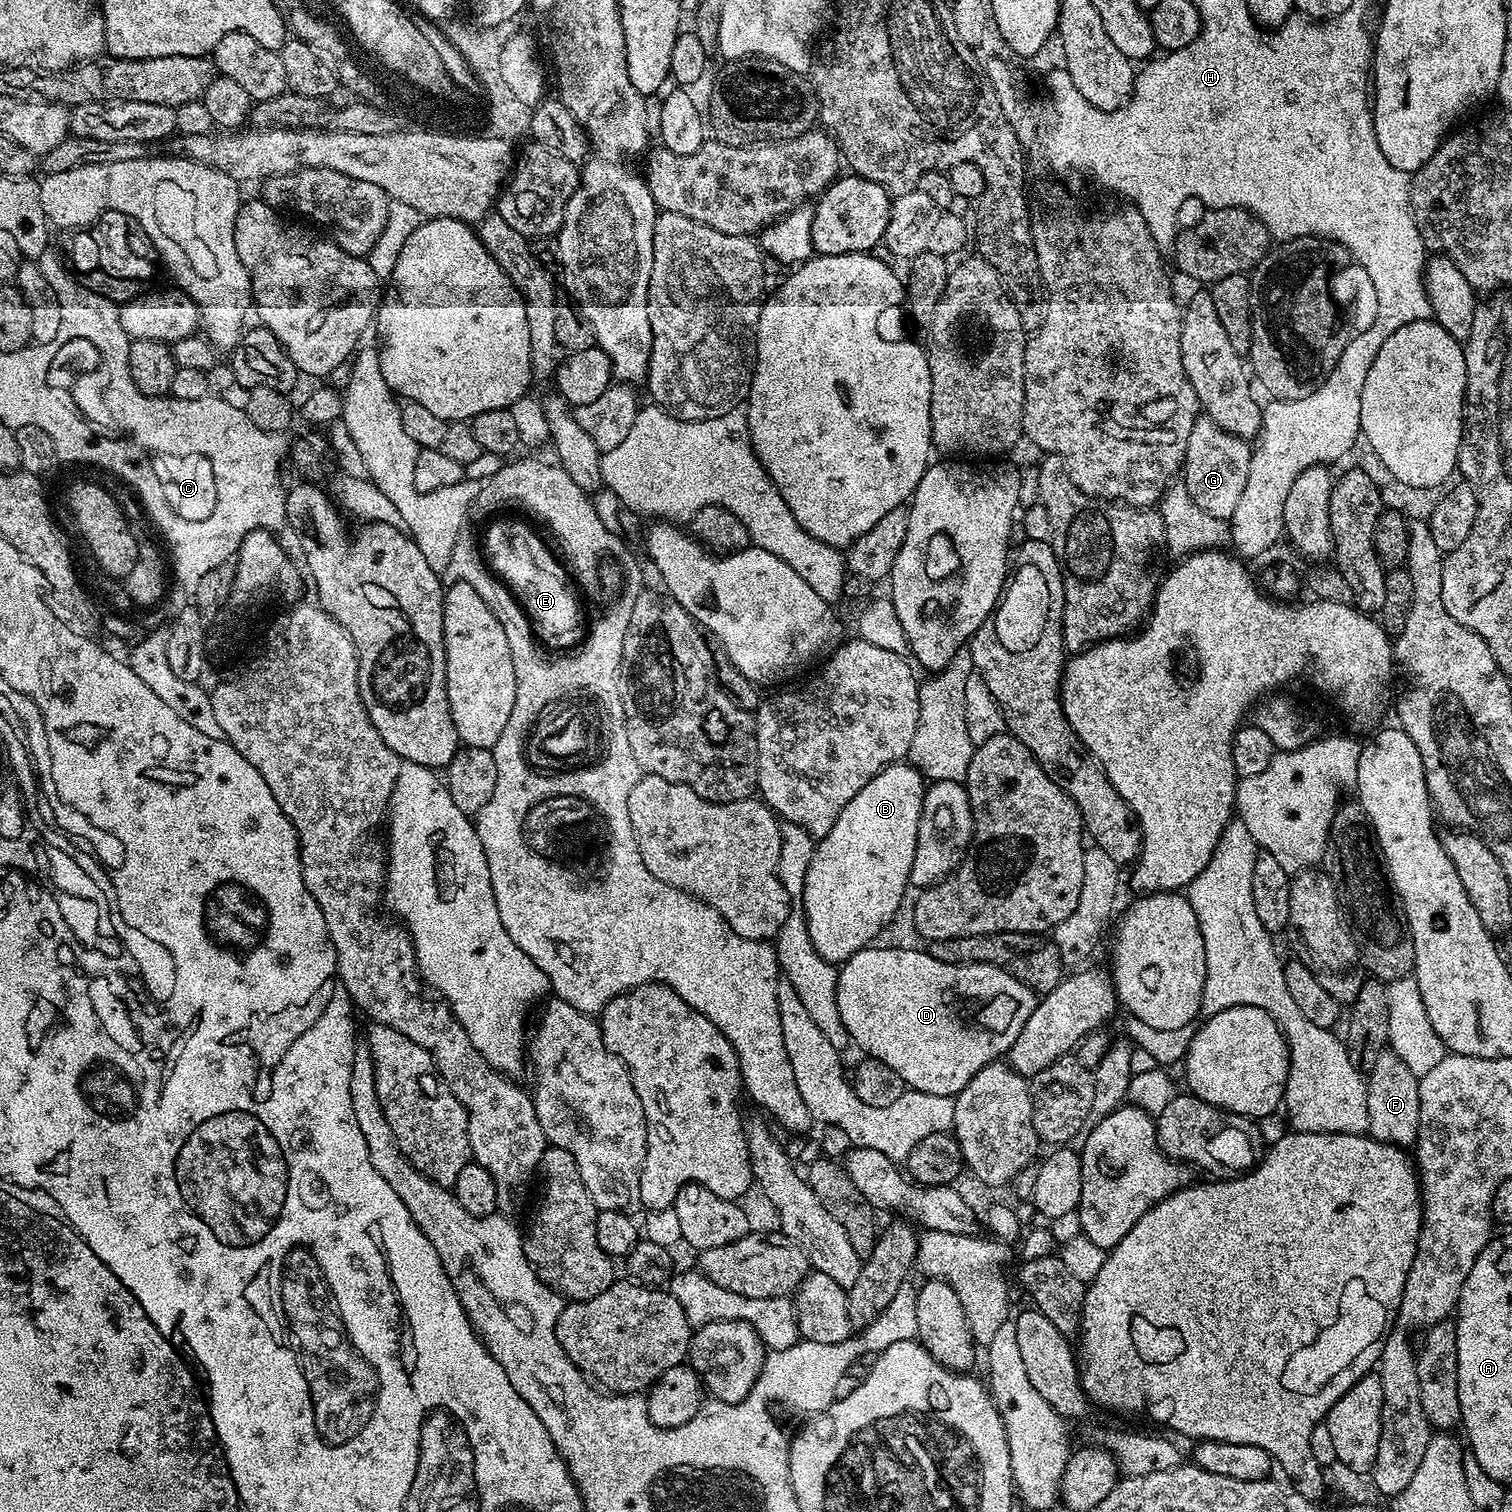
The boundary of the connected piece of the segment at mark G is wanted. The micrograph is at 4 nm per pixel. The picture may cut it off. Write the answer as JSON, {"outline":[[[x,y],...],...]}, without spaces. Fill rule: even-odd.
{"outline":[[[1198,418],[1192,423],[1188,441],[1184,447],[1182,461],[1182,483],[1184,489],[1214,518],[1231,521],[1234,506],[1238,506],[1238,498],[1242,498],[1242,490],[1246,490],[1246,474],[1252,461],[1252,448],[1249,441],[1238,438],[1207,418]]]}

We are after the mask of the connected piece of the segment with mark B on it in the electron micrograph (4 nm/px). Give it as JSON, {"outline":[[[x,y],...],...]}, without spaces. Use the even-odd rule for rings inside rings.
{"outline":[[[901,762],[886,766],[873,780],[866,782],[866,786],[862,786],[862,790],[858,790],[858,794],[854,794],[850,802],[846,802],[842,814],[838,814],[834,826],[830,826],[830,834],[819,837],[814,854],[810,858],[810,870],[806,870],[804,909],[806,910],[806,926],[810,926],[810,942],[814,942],[814,950],[818,950],[818,954],[822,954],[822,958],[826,958],[830,963],[837,966],[843,965],[844,961],[849,960],[855,952],[869,947],[875,941],[872,939],[895,918],[896,911],[899,910],[900,903],[904,900],[904,891],[909,891],[910,888],[908,879],[910,878],[910,866],[914,862],[914,846],[918,842],[918,822],[922,814],[925,787],[924,776],[912,764]]]}

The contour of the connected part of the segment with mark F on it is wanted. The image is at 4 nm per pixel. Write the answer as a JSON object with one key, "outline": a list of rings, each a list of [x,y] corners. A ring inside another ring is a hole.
{"outline":[[[1385,1050],[1378,1054],[1378,1062],[1374,1062],[1367,1073],[1366,1083],[1367,1135],[1402,1149],[1415,1145],[1420,1113],[1420,1081],[1417,1076],[1410,1074],[1409,1068],[1402,1063],[1402,1058],[1398,1058],[1398,1054]]]}

